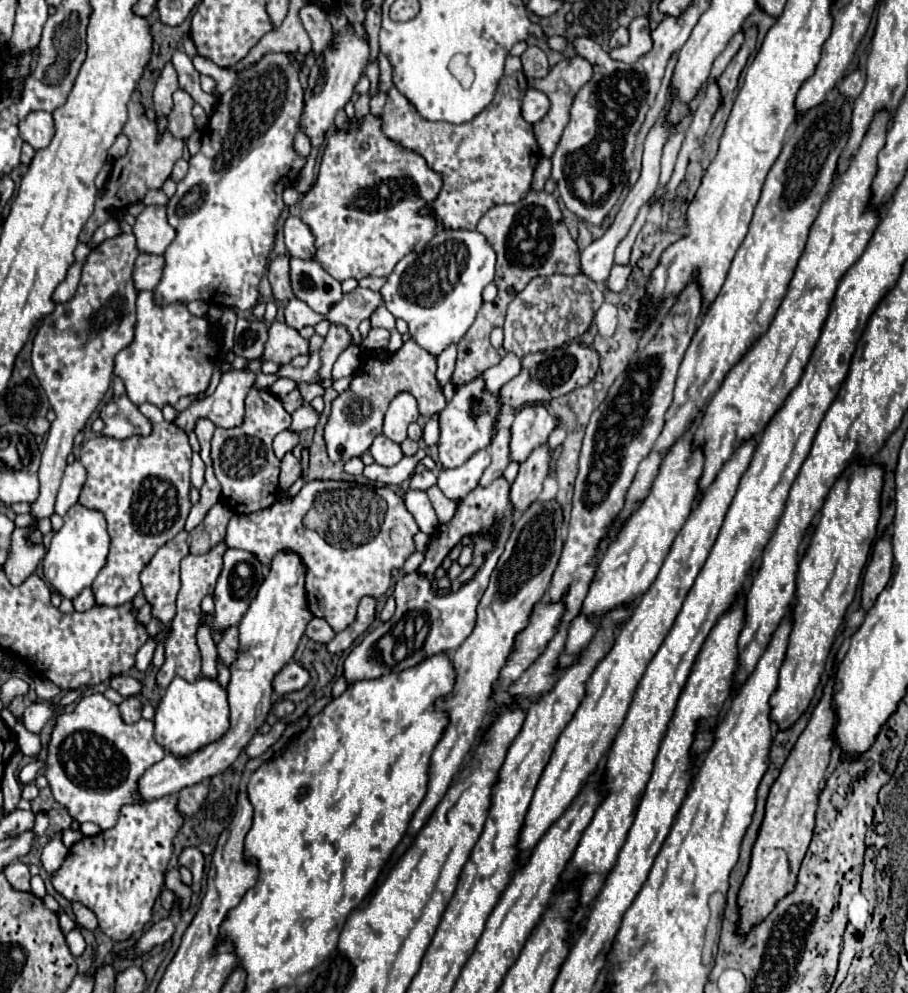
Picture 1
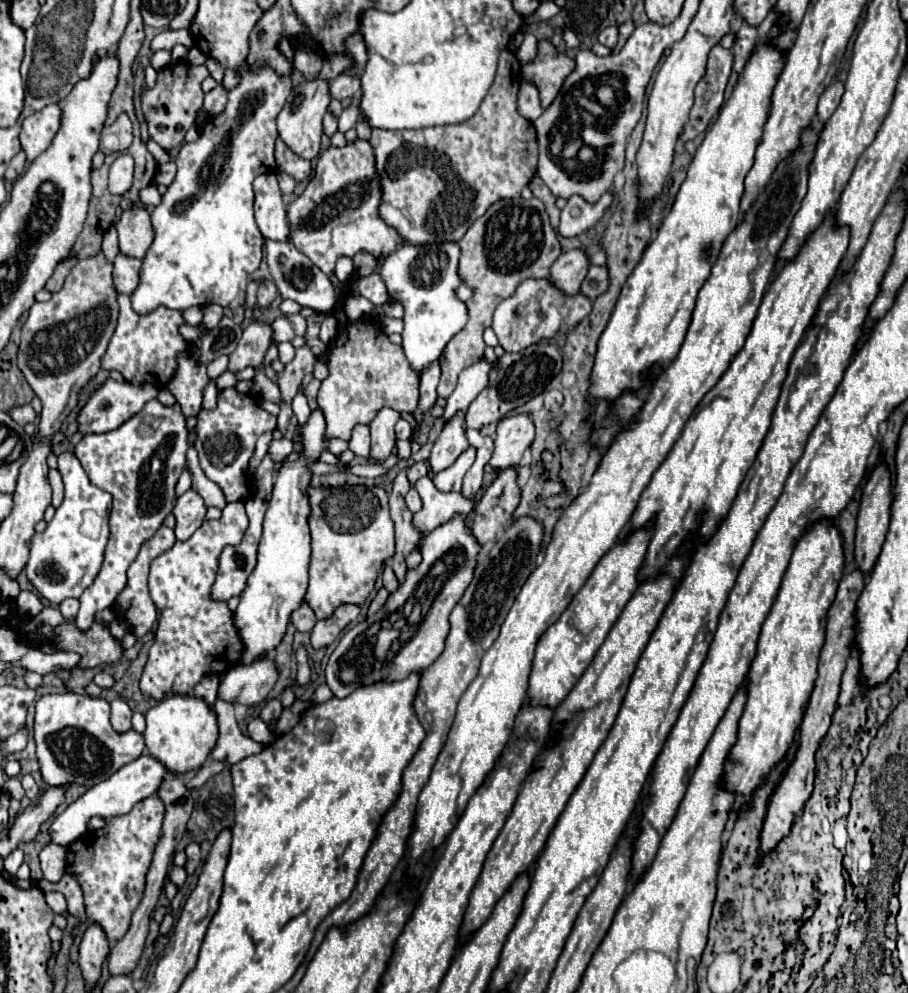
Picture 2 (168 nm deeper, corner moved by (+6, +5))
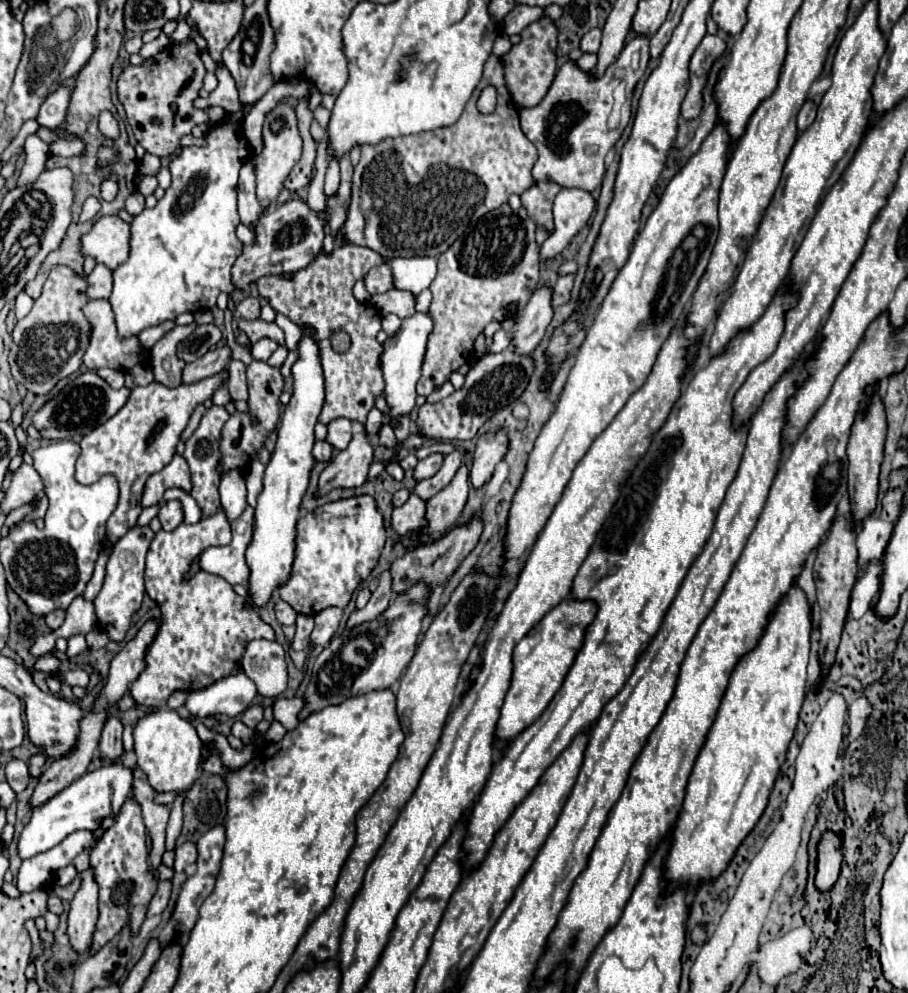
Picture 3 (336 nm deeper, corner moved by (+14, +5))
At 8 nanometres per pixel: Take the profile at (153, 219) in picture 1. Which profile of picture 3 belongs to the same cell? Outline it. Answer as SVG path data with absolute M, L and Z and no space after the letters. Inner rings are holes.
M102 216L90 234L82 236L82 254L84 256L94 256L96 262L106 264L110 268L118 268L128 260L130 254L130 224L120 220L118 216Z

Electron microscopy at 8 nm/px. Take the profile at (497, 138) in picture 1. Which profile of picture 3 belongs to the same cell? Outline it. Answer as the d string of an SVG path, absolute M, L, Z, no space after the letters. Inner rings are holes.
M490 54L488 62L484 64L482 82L474 90L462 118L456 124L436 128L432 132L386 138L376 146L362 146L362 158L354 168L362 200L360 210L364 218L364 236L360 238L360 244L376 250L384 260L396 256L438 258L468 228L470 222L508 202L510 194L522 194L524 190L534 186L532 166L536 158L536 148L520 130L518 110L504 82L504 66L498 56ZM486 86L494 86L498 90L498 104L492 114L482 114L476 108L476 100Z

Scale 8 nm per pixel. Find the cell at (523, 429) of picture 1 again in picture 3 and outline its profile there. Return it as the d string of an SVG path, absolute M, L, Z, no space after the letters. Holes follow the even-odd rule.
M506 430L486 432L486 434L478 436L474 460L472 460L472 468L470 468L470 480L472 480L474 488L480 488L484 482L490 480L496 464L506 456L508 448L510 448L510 440L508 440Z

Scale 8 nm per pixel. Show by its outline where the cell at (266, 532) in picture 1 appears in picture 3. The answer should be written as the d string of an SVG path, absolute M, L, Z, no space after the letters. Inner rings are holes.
M352 496L318 506L298 520L296 560L292 566L292 578L278 592L298 614L314 616L324 608L346 608L356 586L364 582L372 568L378 564L380 550L386 542L386 530L382 514L378 514L372 496Z

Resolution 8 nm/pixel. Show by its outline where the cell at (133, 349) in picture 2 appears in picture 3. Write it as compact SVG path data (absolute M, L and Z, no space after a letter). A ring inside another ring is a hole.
M92 300L84 306L84 314L92 324L92 338L90 338L90 346L84 354L84 366L88 366L90 370L98 370L98 368L112 368L112 370L120 370L120 372L128 372L132 370L136 364L142 364L142 358L150 360L150 348L142 346L142 342L138 340L138 336L120 336L116 330L116 318L112 312L112 306L108 300Z

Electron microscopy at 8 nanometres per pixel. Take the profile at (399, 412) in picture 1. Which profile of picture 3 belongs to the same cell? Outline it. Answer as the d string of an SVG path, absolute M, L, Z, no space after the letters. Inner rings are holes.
M360 430L346 450L338 452L328 468L320 474L318 492L326 494L332 488L356 488L368 478L370 464L374 460L374 446L366 430Z

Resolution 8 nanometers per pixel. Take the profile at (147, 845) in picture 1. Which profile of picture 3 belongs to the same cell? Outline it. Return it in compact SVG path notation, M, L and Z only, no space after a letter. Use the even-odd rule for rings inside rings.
M128 798L114 818L114 824L102 834L96 846L90 850L90 868L94 870L96 884L100 886L100 918L94 932L92 952L100 950L108 940L112 940L128 922L132 934L136 936L144 918L148 904L156 892L156 880L148 872L148 850L146 850L146 826L140 816L140 804L136 798Z

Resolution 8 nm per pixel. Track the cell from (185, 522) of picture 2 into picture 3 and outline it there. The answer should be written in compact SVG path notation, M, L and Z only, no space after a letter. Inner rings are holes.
M168 500L168 502L160 508L158 518L160 518L162 528L164 528L166 532L176 530L176 526L180 526L180 524L184 522L184 510L182 510L180 500Z

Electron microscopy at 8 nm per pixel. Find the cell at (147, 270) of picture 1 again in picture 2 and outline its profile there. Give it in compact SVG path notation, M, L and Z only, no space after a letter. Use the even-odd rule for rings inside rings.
M118 254L114 260L114 288L118 294L132 294L140 276L140 260Z

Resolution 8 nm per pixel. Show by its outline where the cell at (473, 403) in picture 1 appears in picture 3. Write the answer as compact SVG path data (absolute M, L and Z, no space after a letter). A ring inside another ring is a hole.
M430 454L424 460L418 460L418 464L414 468L414 478L424 480L424 478L434 476L440 470L442 460L444 460L444 454Z

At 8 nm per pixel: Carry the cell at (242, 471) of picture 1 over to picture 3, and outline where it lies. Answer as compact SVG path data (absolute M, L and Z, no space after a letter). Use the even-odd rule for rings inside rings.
M212 406L204 412L200 426L196 428L196 432L186 440L186 452L184 458L190 466L192 472L192 496L194 500L200 504L204 516L212 516L220 510L220 496L218 496L218 486L220 486L220 470L216 466L220 466L220 430L224 426L224 422L230 418L230 414L226 412L224 406Z

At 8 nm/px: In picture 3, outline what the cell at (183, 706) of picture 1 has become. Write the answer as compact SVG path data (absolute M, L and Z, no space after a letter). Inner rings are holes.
M170 708L144 714L134 728L134 752L138 756L138 764L148 774L156 792L186 792L200 776L202 750L204 742L196 734L194 724Z

